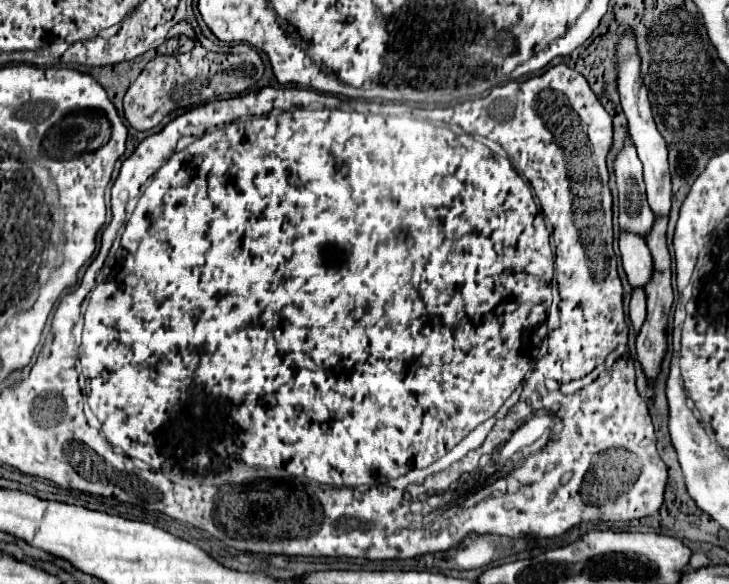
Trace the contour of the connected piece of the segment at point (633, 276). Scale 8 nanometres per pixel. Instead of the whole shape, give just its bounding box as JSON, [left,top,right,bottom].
[620,233,652,289]

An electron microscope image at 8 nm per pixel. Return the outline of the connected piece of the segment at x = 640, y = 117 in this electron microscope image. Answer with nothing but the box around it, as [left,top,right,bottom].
[618,33,672,217]

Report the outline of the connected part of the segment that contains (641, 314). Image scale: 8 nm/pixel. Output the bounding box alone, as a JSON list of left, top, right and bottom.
[630,291,646,333]

